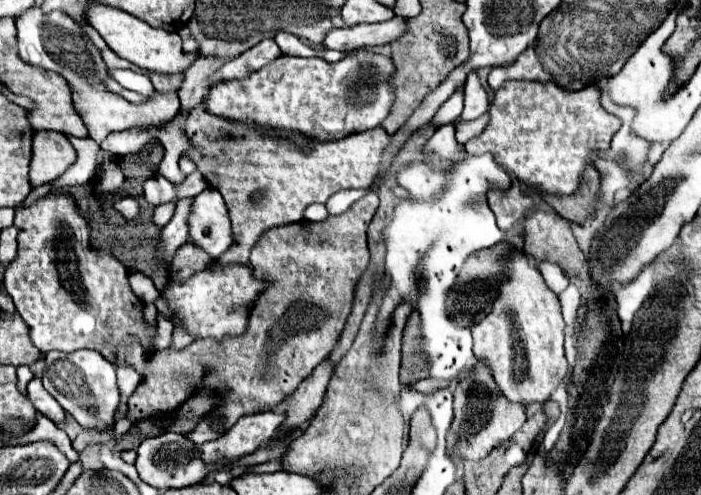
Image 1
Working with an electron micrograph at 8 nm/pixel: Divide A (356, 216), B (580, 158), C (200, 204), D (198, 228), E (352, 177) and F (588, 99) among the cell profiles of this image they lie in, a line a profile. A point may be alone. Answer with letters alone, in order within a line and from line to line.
A
B F
C D
E

